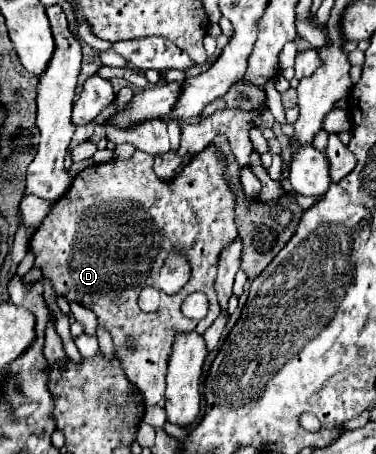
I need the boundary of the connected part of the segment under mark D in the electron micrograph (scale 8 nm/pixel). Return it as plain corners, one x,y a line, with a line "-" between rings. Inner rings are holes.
209,146
199,152
199,156
191,160
183,174
175,178
175,182
159,180
153,172
153,158
139,150
127,160
111,160
107,164
89,166
73,178
69,192
59,198
53,212
45,216
45,220
29,240
29,248
37,256
35,266
43,268
43,280
53,282
57,296
63,294
69,302
79,300
95,312
99,326
111,332
115,352
127,372
127,378
143,394
145,406
157,406
159,400
163,400
165,396
165,374
175,336
183,332
205,334
205,330
219,316
219,302
213,288
217,276
217,262
223,248
237,238
235,200
223,174
225,160
221,158
217,146
-
173,248
179,248
189,258
191,280
179,294
163,296
165,302
161,302
161,308
157,312
143,312
137,306
137,296
145,286
155,284
155,278
159,276
159,266
173,252
-
193,292
205,292
209,298
209,314
203,320
191,320
181,314
183,300
-
129,340
135,342
133,350
127,348

